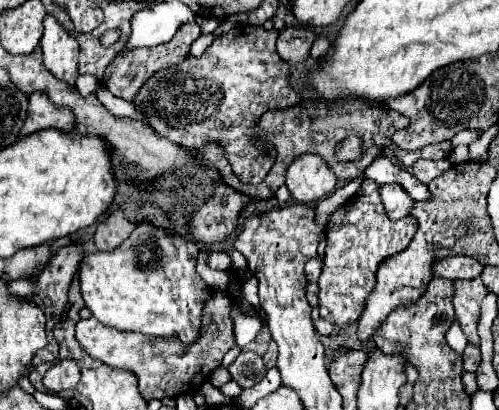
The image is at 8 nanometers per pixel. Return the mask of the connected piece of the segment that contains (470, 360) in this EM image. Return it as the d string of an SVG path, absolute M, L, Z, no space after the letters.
M473 345L466 346L463 353L463 370L467 372L476 372L480 361L480 349Z

